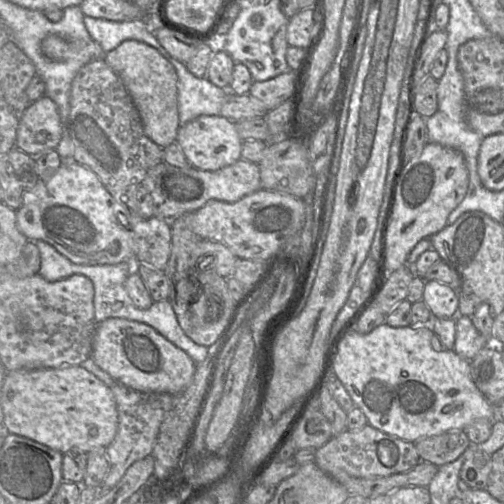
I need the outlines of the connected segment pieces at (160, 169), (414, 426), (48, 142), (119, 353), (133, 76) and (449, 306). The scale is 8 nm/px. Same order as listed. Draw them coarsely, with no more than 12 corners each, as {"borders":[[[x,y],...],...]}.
{"borders":[[[162,161],[138,184],[171,221],[260,190],[258,164],[216,171]],[[429,325],[354,329],[332,369],[408,442],[495,420]],[[43,96],[24,111],[16,149],[38,156],[63,134],[56,104]],[[98,323],[91,358],[116,382],[177,395],[196,371],[153,327]],[[136,40],[103,56],[161,148],[180,128],[178,76]],[[425,281],[423,300],[434,318],[455,319],[458,293]]]}

